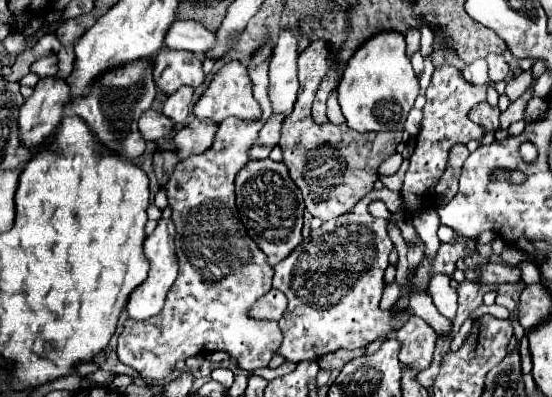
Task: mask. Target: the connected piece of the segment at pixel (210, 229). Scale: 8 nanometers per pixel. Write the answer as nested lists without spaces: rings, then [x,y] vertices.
[[[261,64],[255,68],[249,68],[251,84],[253,84],[253,94],[255,100],[259,100],[263,118],[261,122],[243,122],[237,118],[227,118],[225,122],[219,124],[219,130],[215,134],[213,146],[199,156],[189,156],[187,160],[179,162],[175,166],[175,172],[165,184],[169,208],[171,208],[171,220],[175,224],[175,246],[177,246],[177,258],[179,258],[179,276],[173,282],[171,290],[167,292],[165,308],[145,320],[145,322],[125,322],[125,330],[119,336],[119,346],[117,346],[117,356],[123,364],[131,366],[137,370],[145,380],[163,380],[171,376],[171,368],[175,362],[185,360],[195,354],[205,354],[205,352],[215,352],[223,350],[229,352],[237,362],[241,370],[255,370],[255,368],[265,368],[269,360],[273,358],[277,346],[281,344],[281,328],[277,322],[269,320],[251,320],[247,316],[249,306],[257,302],[263,294],[271,290],[271,278],[273,278],[273,268],[267,264],[265,254],[257,248],[257,244],[245,234],[245,228],[241,220],[237,218],[237,206],[235,206],[235,188],[233,180],[241,166],[249,162],[249,146],[257,140],[257,134],[265,120],[271,116],[271,102],[267,94],[269,86],[269,64]]]

